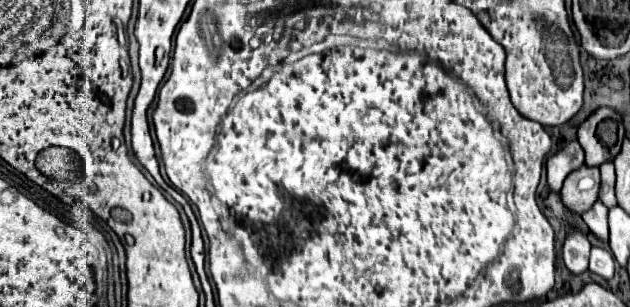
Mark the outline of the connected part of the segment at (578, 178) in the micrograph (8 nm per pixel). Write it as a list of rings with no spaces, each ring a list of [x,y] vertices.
[[[584,164],[582,168],[578,168],[578,170],[570,172],[570,176],[566,176],[560,196],[562,196],[562,202],[570,210],[584,214],[598,198],[598,190],[600,190],[600,170]]]

